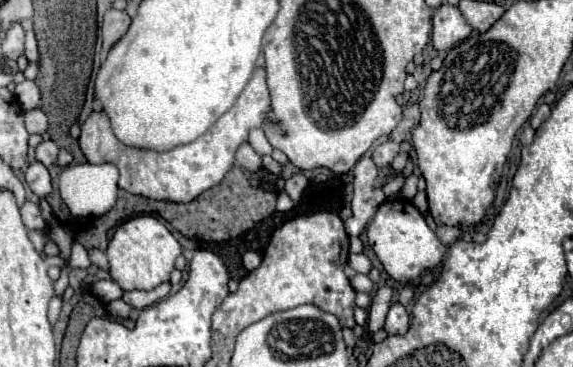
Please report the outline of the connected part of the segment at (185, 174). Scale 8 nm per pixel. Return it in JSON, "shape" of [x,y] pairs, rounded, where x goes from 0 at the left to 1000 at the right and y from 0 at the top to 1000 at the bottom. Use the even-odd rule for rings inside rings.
{"shape":[[[449,183],[438,221],[424,243],[424,253],[414,270],[417,281],[407,286],[358,368],[340,379],[337,390],[312,395],[298,411],[253,411],[253,406],[232,406],[204,384],[190,346],[190,324],[180,302],[159,308],[152,330],[141,341],[138,395],[155,444],[197,444],[208,460],[208,515],[218,515],[236,531],[250,531],[274,548],[302,548],[302,553],[330,553],[354,520],[375,510],[386,499],[393,471],[407,455],[410,411],[414,401],[431,384],[431,362],[445,346],[455,346],[462,319],[480,330],[473,297],[469,297],[469,248],[462,226],[462,188]]]}

